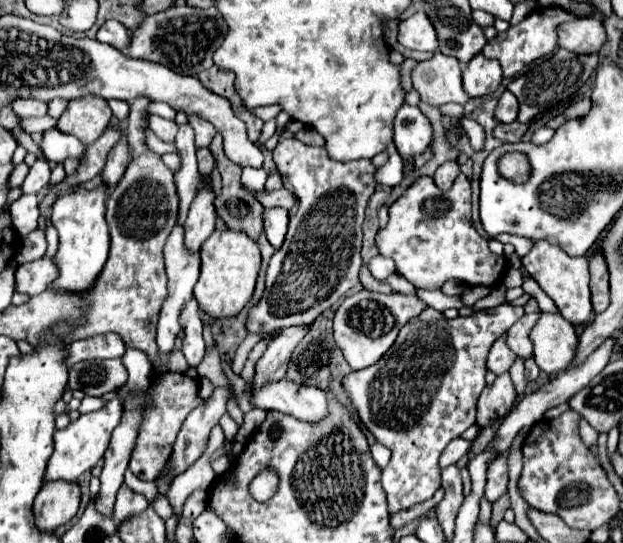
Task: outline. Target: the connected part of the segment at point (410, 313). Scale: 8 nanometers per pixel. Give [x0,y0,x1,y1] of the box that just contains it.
[334,291,428,371]

